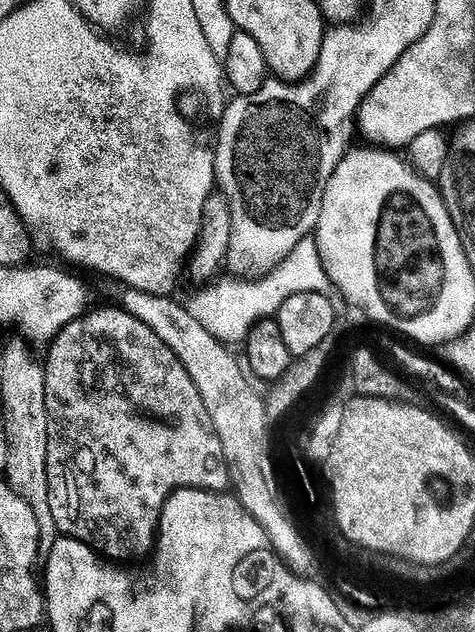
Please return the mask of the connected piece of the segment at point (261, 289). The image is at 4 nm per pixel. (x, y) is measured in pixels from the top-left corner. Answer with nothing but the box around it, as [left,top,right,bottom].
[190,237,334,344]

